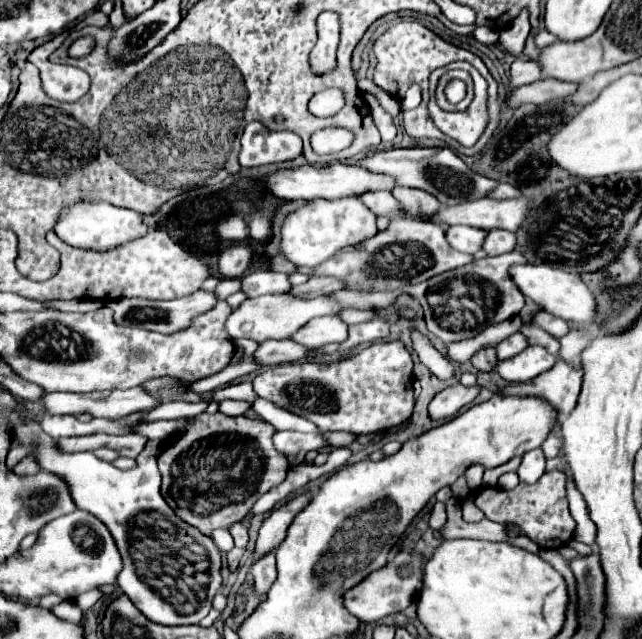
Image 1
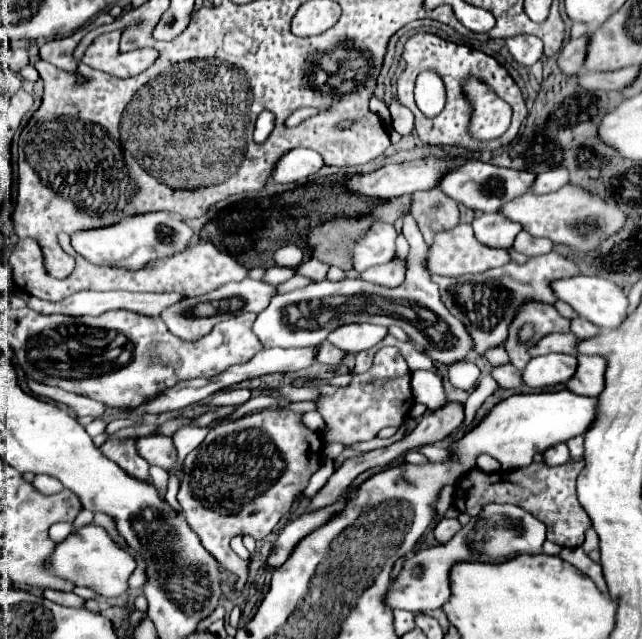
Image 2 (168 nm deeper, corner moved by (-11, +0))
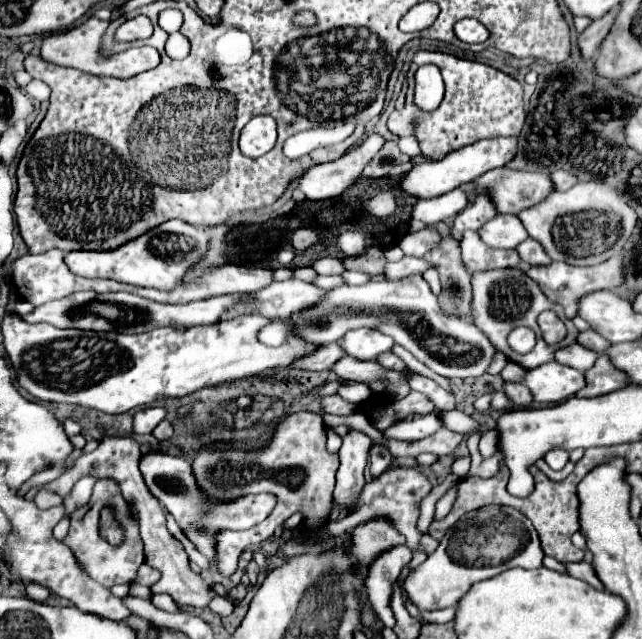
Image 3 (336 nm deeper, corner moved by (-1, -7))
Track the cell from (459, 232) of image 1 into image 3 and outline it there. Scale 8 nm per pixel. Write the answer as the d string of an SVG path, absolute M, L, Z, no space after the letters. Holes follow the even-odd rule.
M497 215L493 221L487 221L477 233L481 241L493 249L515 249L529 237L515 215Z

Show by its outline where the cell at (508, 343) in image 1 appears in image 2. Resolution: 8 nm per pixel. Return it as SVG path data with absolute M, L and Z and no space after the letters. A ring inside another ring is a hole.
M547 334L545 338L541 338L537 342L537 346L531 348L531 356L539 356L539 354L551 354L551 352L561 352L561 354L571 354L571 356L579 356L577 352L577 344L579 338L575 334Z

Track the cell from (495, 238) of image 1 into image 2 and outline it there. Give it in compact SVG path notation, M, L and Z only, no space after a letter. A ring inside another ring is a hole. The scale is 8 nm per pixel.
M521 232L517 238L515 238L515 244L513 248L521 254L527 254L527 256L539 256L539 254L547 254L553 250L553 242L549 238L533 238L531 234L527 232Z

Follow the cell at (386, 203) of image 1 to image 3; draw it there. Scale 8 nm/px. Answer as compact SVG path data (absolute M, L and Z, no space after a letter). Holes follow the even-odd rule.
M413 273L413 275L399 279L399 281L369 281L367 285L361 285L361 287L347 287L347 285L335 287L335 289L327 291L325 297L317 305L303 309L303 311L297 311L291 317L273 319L271 323L267 323L257 333L257 339L263 345L279 347L287 341L289 335L295 335L295 337L305 339L313 345L329 345L329 343L339 341L349 329L359 329L359 327L371 327L371 329L379 329L385 335L391 335L397 345L411 351L421 363L425 363L431 371L435 371L441 377L461 377L463 379L463 377L483 375L487 371L491 355L495 353L495 347L489 343L489 339L475 325L469 325L469 321L445 315L441 311L437 297L431 293L427 281L423 279L423 273ZM413 313L417 313L421 319L425 319L435 333L441 333L445 337L453 337L453 339L463 341L463 343L471 343L473 347L481 347L481 355L473 363L459 365L459 367L439 361L437 357L433 357L431 353L421 349L415 335L407 329L405 317L413 315Z

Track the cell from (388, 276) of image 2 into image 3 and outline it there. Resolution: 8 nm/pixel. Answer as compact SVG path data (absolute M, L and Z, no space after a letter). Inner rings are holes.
M403 257L401 261L395 261L395 263L387 263L385 269L383 269L383 277L387 281L395 281L395 279L401 279L401 277L407 277L415 271L427 271L429 269L429 263L425 263L423 259L417 259L417 257Z

